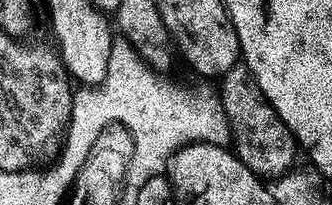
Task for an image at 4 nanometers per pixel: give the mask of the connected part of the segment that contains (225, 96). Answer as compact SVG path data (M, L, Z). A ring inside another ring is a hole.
M242 61L236 63L233 69L221 76L218 83L217 94L231 126L233 150L239 160L260 177L278 177L284 174L294 164L291 162L295 159L295 151L297 152L295 138L285 121L277 117L277 109L269 105L265 93L261 93L261 85L257 85L247 64Z

